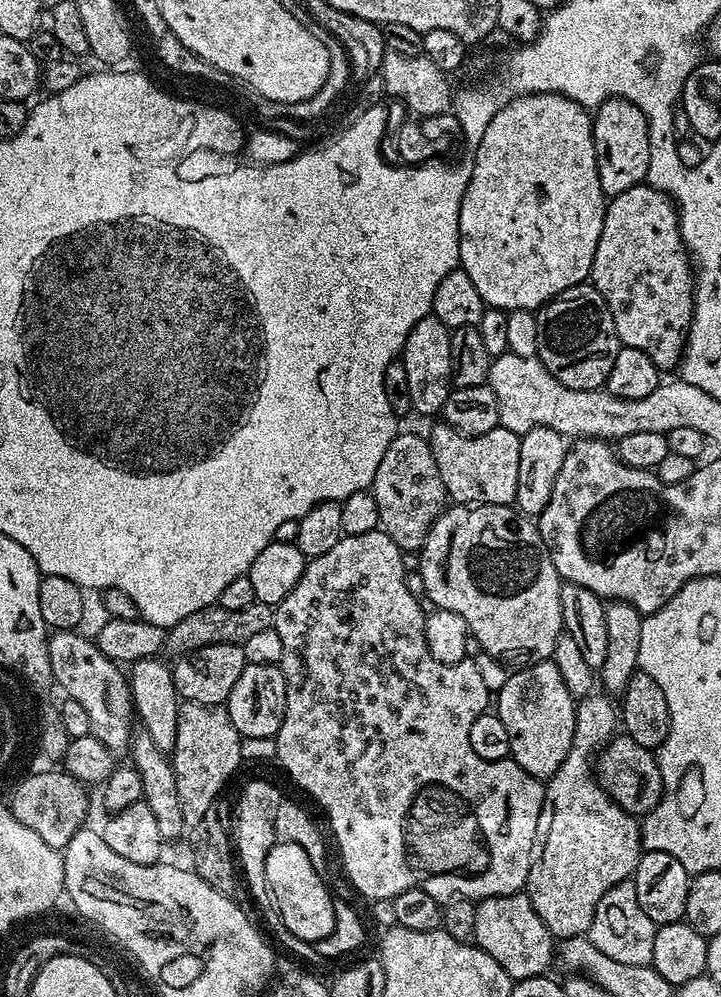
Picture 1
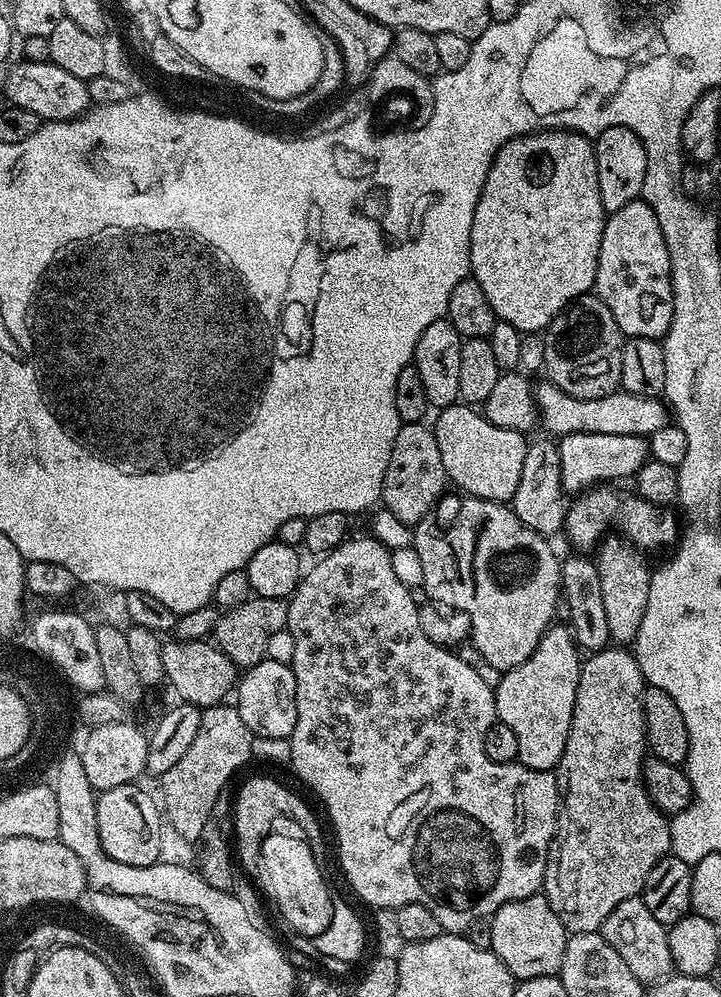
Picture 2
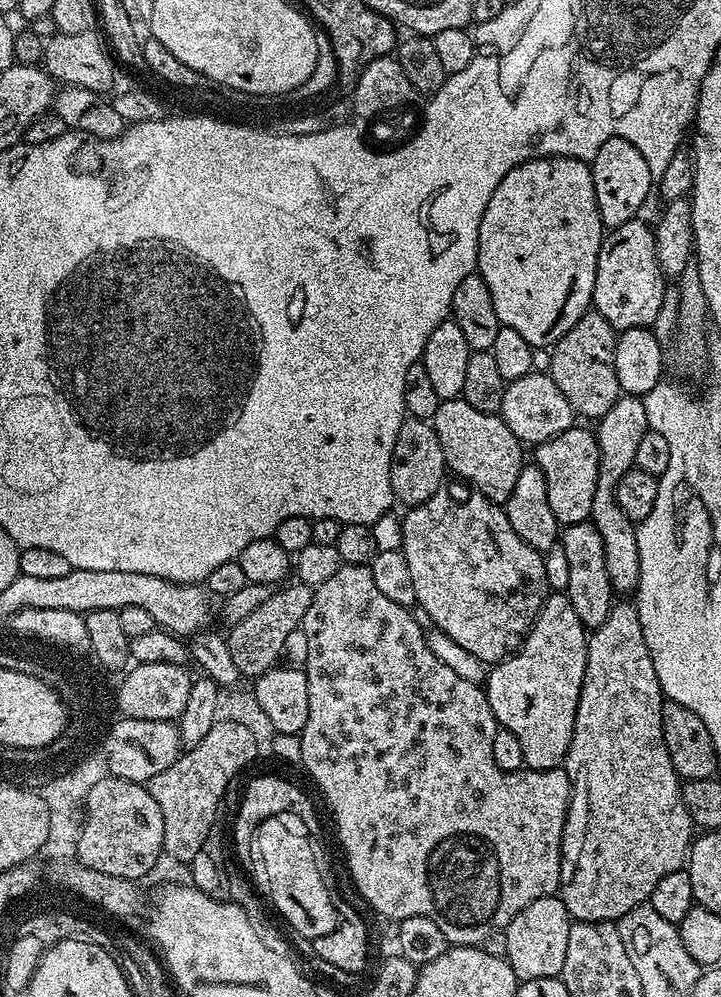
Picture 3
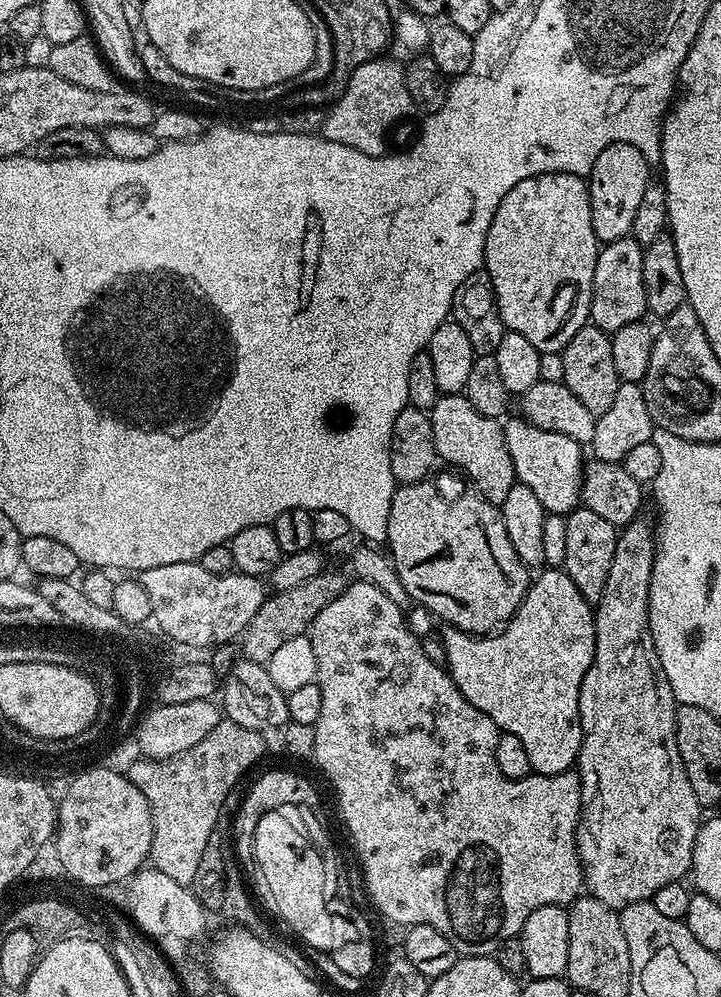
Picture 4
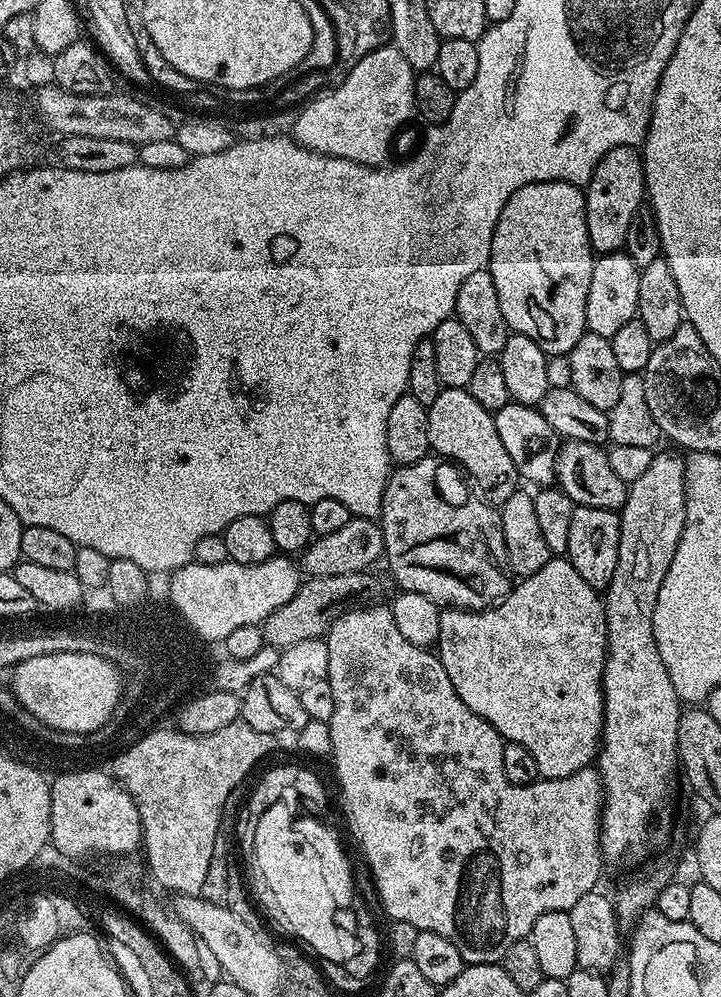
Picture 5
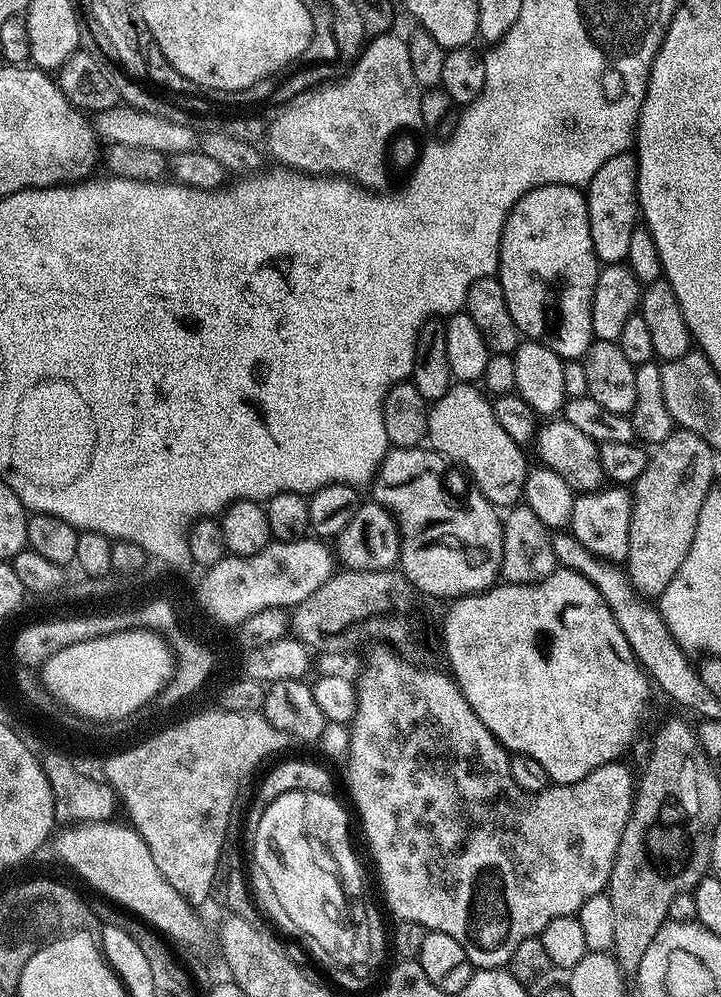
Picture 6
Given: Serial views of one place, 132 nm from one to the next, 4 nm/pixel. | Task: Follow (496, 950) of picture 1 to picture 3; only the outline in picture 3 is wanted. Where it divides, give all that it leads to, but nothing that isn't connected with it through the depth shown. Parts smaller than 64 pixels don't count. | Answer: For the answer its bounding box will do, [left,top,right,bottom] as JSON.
[503,895,573,981]

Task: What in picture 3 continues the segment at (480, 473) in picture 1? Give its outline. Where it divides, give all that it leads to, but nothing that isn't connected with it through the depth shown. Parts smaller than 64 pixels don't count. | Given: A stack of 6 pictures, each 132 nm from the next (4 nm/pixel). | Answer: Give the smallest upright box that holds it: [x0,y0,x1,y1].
[430,398,526,505]

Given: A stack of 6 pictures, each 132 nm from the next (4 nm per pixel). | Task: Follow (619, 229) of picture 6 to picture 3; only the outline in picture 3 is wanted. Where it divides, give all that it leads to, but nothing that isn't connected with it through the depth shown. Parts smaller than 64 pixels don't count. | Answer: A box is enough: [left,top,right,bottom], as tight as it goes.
[590,136,654,230]

